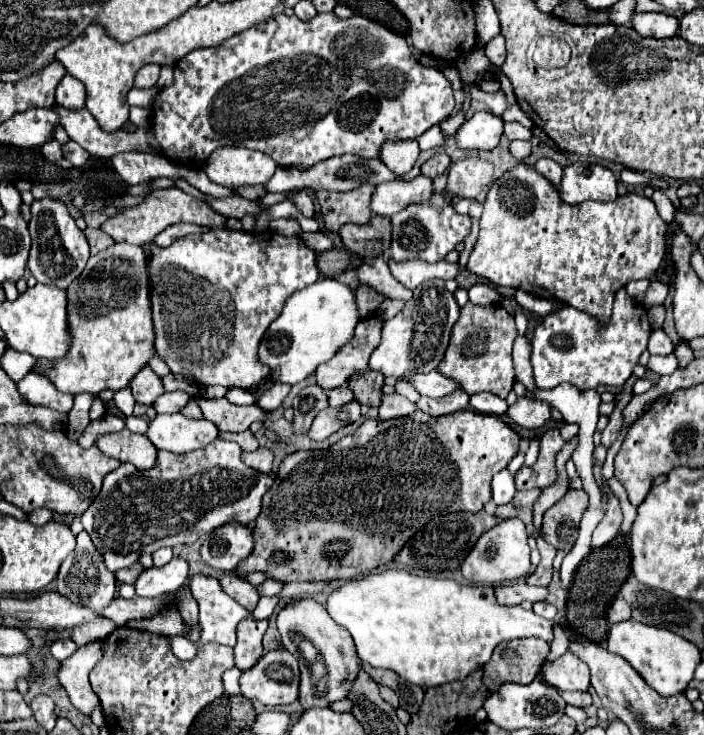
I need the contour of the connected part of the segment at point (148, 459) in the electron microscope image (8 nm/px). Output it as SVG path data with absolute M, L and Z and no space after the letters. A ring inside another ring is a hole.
M127 428L99 436L95 440L95 446L105 456L113 456L121 462L131 462L137 468L151 468L157 456L157 448L151 444L151 440L147 440L147 436L133 434Z

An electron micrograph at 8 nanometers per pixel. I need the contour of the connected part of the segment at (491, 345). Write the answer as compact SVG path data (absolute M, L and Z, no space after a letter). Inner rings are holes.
M469 302L461 308L461 316L453 328L449 348L443 362L439 364L439 372L443 372L447 378L459 380L467 394L491 392L499 398L507 398L513 388L511 348L515 336L515 320L503 306L473 306Z

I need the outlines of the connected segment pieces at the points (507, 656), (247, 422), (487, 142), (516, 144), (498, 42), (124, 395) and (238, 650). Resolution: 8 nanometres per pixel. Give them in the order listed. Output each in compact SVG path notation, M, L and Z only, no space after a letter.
M539 638L509 640L495 648L493 658L483 668L483 684L489 692L499 690L501 684L531 684L539 672L541 662L549 654L549 644Z
M195 398L203 416L211 420L219 432L243 432L251 426L251 422L265 422L265 412L257 406L235 406L225 398Z
M475 112L455 132L455 144L461 150L493 150L503 134L503 118L491 112Z
M513 140L511 144L509 144L509 152L513 154L513 158L517 160L517 162L527 162L529 160L529 156L531 156L531 142L529 140Z
M501 34L487 42L487 46L485 46L485 56L487 56L487 58L491 60L491 64L495 64L495 66L501 66L501 64L505 62L505 40L503 40Z
M129 386L123 388L123 390L119 390L119 392L115 394L113 402L115 402L115 406L117 406L125 416L131 416L131 414L133 414L135 400L133 400L133 396L131 396L131 388L129 388Z
M243 620L237 626L237 646L235 646L235 666L245 672L251 670L263 656L263 636L267 630L265 620Z

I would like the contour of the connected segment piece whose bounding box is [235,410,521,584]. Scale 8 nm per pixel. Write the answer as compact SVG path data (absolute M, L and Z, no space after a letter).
M417 410L415 414L407 418L395 418L395 420L365 420L355 434L341 438L337 444L333 444L327 450L309 450L309 452L295 452L289 454L277 472L273 488L263 498L263 510L253 526L253 538L255 538L255 550L251 556L247 556L235 570L239 578L247 578L253 572L265 572L269 578L275 578L283 584L287 582L319 582L319 580L351 580L359 574L369 574L371 570L387 564L393 560L393 556L403 548L403 544L419 530L423 524L427 524L433 516L443 516L449 512L479 512L483 506L491 500L491 478L493 474L507 468L507 464L515 458L515 452L519 452L519 434L509 428L501 418L477 414L471 410L461 410L457 414L449 414L443 418L427 416L425 412Z

